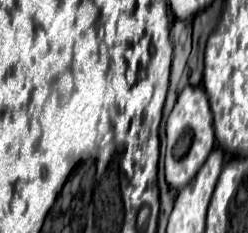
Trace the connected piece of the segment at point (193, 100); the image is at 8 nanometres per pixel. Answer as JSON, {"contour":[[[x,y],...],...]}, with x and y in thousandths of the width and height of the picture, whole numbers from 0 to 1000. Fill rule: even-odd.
{"contour":[[[746,373],[722,399],[706,468],[673,511],[673,665],[665,665],[665,760],[690,811],[738,811],[770,760],[810,725],[819,691],[843,674],[851,639],[867,631],[859,579],[859,494],[843,459],[843,425],[819,373]]]}

